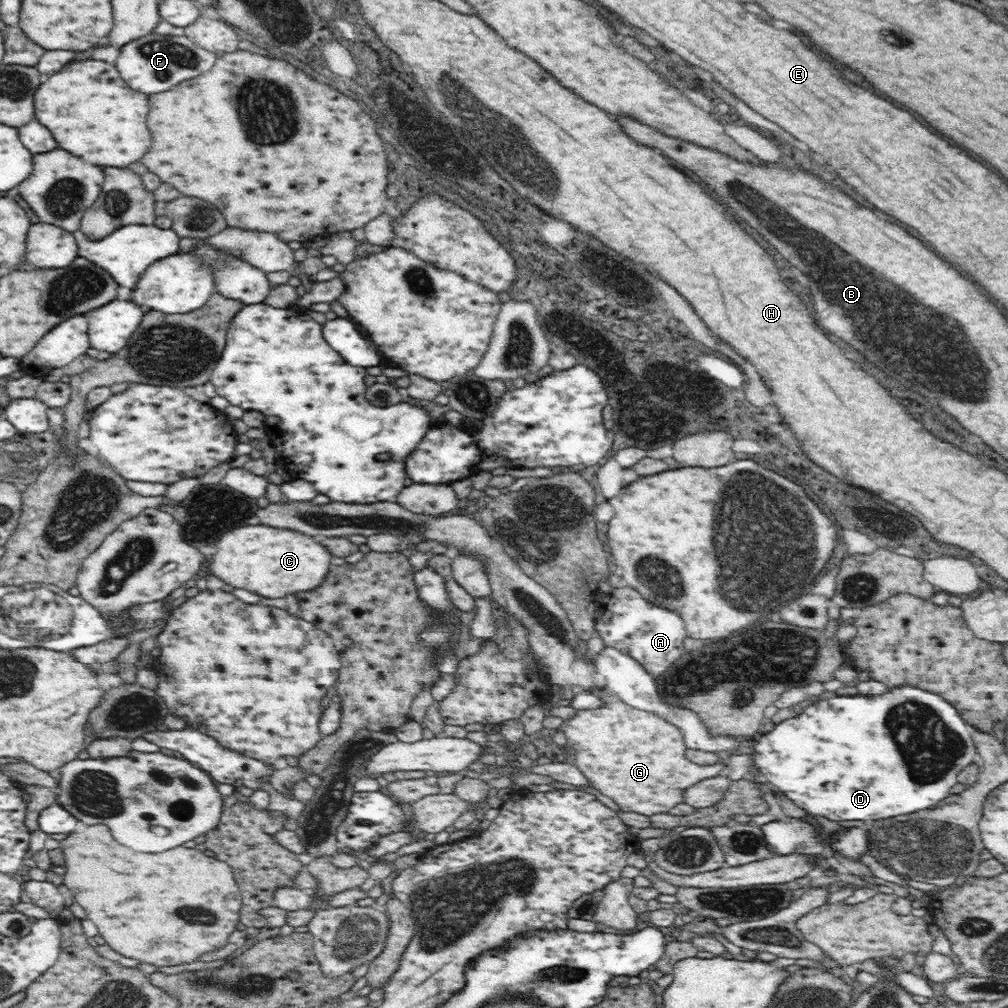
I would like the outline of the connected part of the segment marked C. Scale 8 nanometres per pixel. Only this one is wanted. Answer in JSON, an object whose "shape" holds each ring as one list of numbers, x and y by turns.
{"shape":[[244,526,226,532,216,542,216,554,210,560,210,572,234,588,244,588,262,596,280,598,290,592,315,589,323,584,332,567,331,552,306,534,270,526]]}

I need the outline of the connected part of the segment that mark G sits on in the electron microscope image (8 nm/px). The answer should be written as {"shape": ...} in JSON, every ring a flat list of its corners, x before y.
{"shape":[[605,688,593,691,603,706,592,710,580,710,570,719,564,720,559,726,567,736,567,744,575,750,571,763,582,771,593,788,598,789,604,796,611,798,624,812,636,812,644,816,668,813,670,808,684,802,684,790,688,786,707,778,718,776,726,767,724,761,714,765,700,766,684,757,687,746,681,731,655,712,640,710,622,703,617,696,610,695]]}

